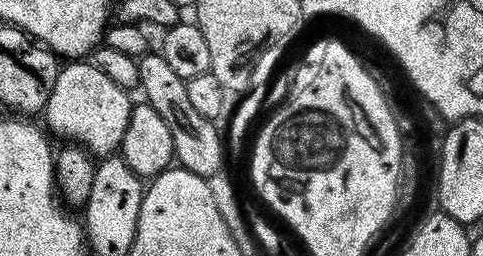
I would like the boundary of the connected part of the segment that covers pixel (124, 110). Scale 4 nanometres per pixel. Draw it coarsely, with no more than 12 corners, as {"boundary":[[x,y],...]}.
{"boundary":[[90,60],[67,61],[45,129],[95,156],[121,147],[132,99]]}

